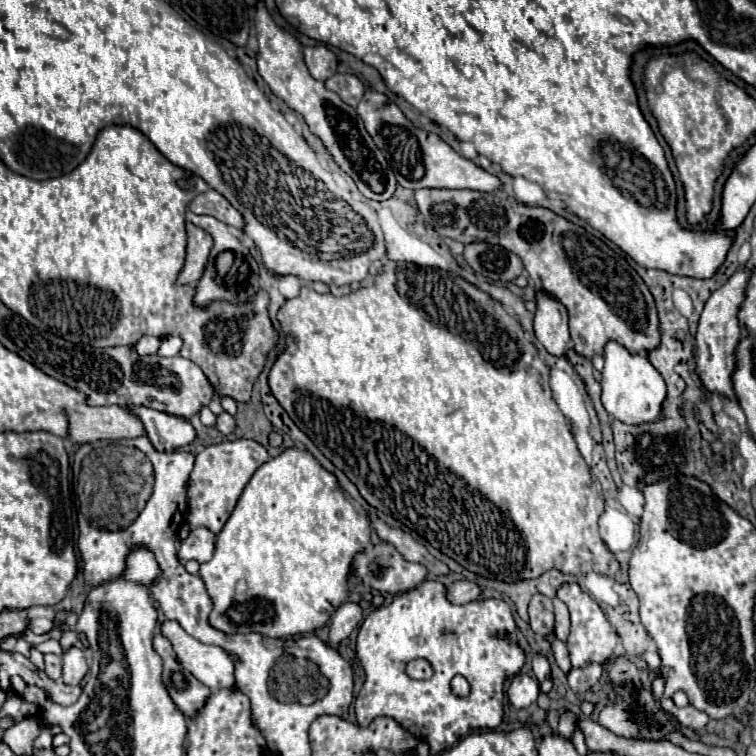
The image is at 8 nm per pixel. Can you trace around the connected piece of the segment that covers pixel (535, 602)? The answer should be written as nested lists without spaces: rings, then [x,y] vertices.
[[[536,594],[530,600],[528,614],[530,614],[530,626],[538,636],[550,636],[552,634],[554,614],[552,614],[552,600],[550,598]]]

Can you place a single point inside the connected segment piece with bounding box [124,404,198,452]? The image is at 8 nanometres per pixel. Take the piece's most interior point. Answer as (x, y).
(166, 432)

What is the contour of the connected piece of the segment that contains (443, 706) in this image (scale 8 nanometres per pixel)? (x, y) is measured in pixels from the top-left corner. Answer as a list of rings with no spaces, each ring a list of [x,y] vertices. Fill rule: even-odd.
[[[422,582],[414,590],[398,594],[390,604],[372,610],[362,622],[356,642],[356,654],[366,672],[366,682],[354,702],[358,724],[368,726],[376,716],[390,716],[414,738],[422,738],[430,746],[430,754],[444,752],[474,730],[498,728],[504,714],[504,682],[508,676],[516,676],[524,666],[524,652],[520,646],[512,638],[496,638],[494,634],[498,630],[506,630],[506,634],[516,630],[512,610],[504,600],[490,598],[456,606],[446,600],[444,584],[440,582]],[[416,658],[428,660],[434,668],[434,676],[430,680],[412,680],[406,674],[406,664]],[[456,674],[470,682],[470,694],[466,698],[458,698],[450,690],[450,682]]]

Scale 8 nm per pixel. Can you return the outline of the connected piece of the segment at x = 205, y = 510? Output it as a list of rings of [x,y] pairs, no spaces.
[[[254,440],[220,442],[204,448],[196,456],[196,464],[188,480],[188,522],[192,528],[208,528],[212,534],[218,534],[230,518],[244,486],[256,468],[260,468],[268,458],[266,448]]]

